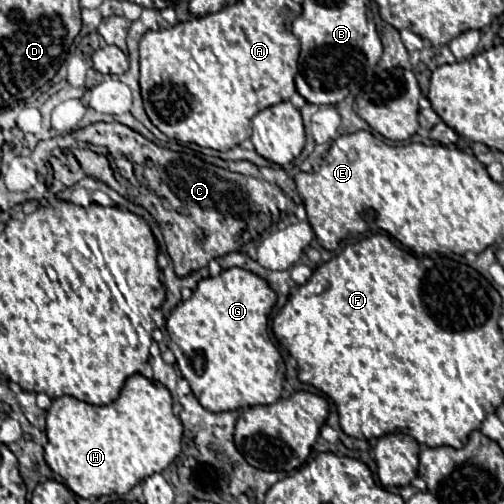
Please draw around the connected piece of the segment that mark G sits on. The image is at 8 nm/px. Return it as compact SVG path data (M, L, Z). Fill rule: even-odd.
M232 267L222 271L218 277L202 279L192 297L188 301L182 301L170 313L166 329L168 335L172 335L172 345L182 351L182 357L176 357L176 367L190 383L192 393L196 395L200 405L204 405L204 409L212 413L238 411L252 405L272 405L282 397L286 367L280 351L268 335L268 317L274 303L276 293L262 277L240 267Z

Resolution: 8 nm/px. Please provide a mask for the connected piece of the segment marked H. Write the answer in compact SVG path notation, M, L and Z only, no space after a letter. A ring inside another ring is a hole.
M136 373L126 379L120 397L104 407L88 405L74 397L60 397L52 401L52 407L46 411L46 453L44 459L48 467L64 479L64 485L82 499L102 497L112 493L128 493L134 485L146 477L164 471L178 455L183 443L183 425L172 413L172 395L170 391L156 381L146 379Z

